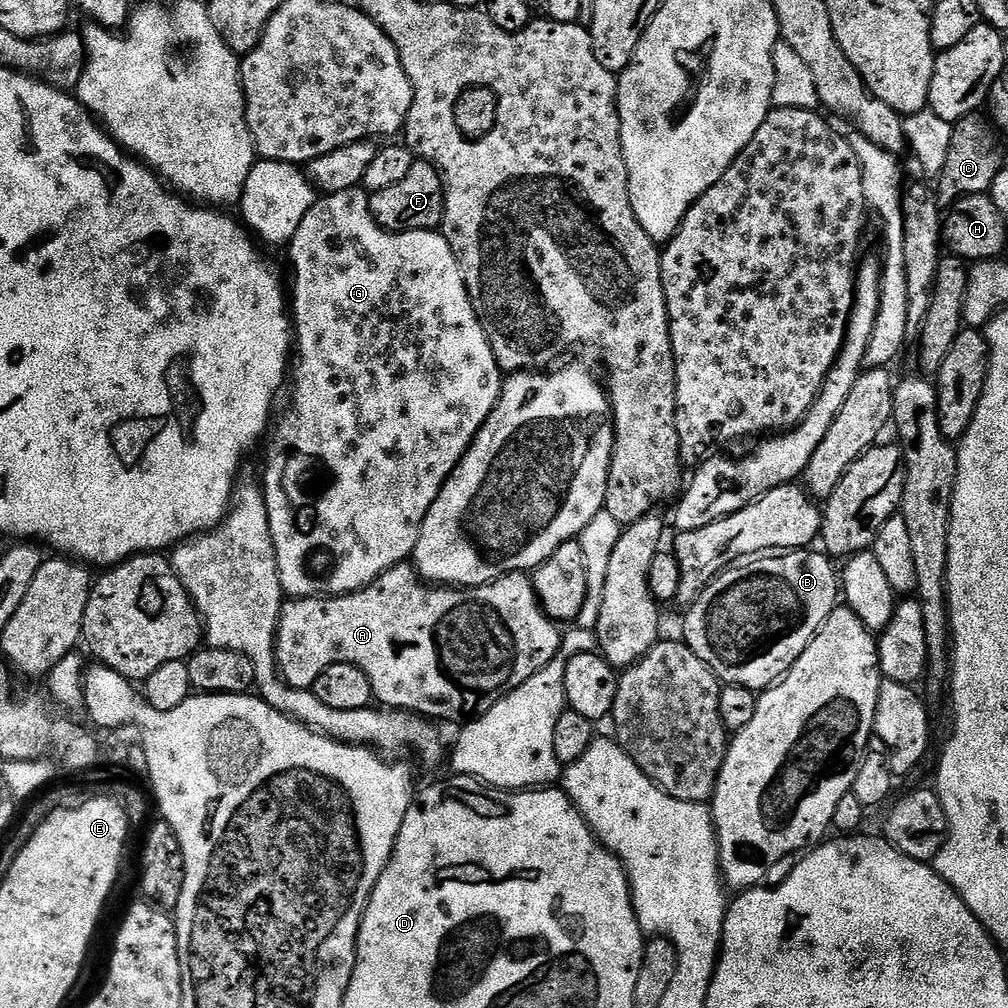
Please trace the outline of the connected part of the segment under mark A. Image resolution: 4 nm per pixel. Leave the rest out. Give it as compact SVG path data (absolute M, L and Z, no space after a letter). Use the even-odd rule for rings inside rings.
M405 562L386 570L386 574L382 574L377 580L370 582L370 586L357 592L347 592L344 596L306 596L289 599L280 612L280 625L276 631L276 665L280 667L280 675L291 688L311 689L318 674L322 674L326 666L346 662L350 666L358 666L358 670L362 670L362 674L370 678L372 694L377 705L388 710L414 712L436 722L449 720L450 723L456 724L455 726L463 726L468 721L476 720L482 714L486 714L490 706L494 706L503 696L510 694L518 686L522 686L526 678L538 674L538 670L545 668L554 659L558 654L562 639L561 629L556 628L559 628L557 621L545 614L528 572L508 572L497 580L492 580L489 584L483 584L477 588L457 588L455 586L433 586L421 580L415 567Z

